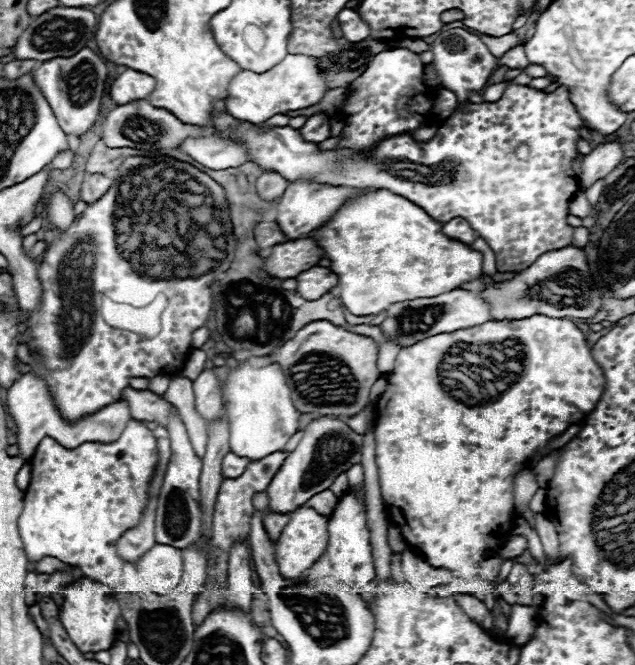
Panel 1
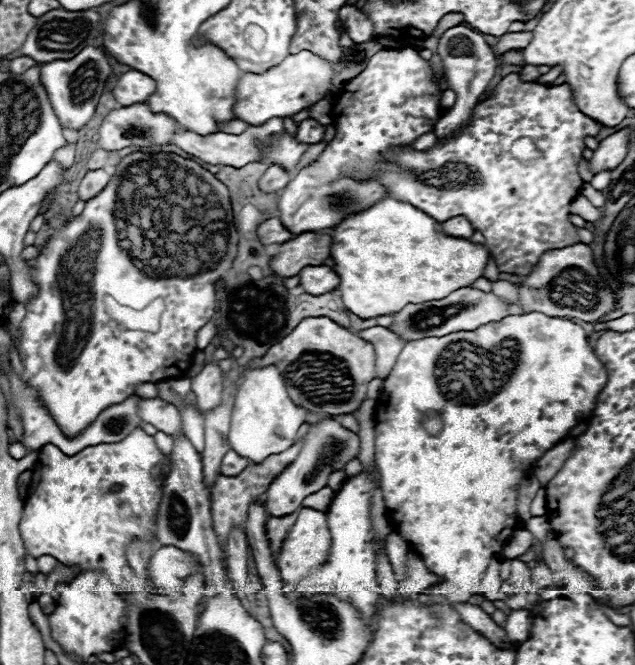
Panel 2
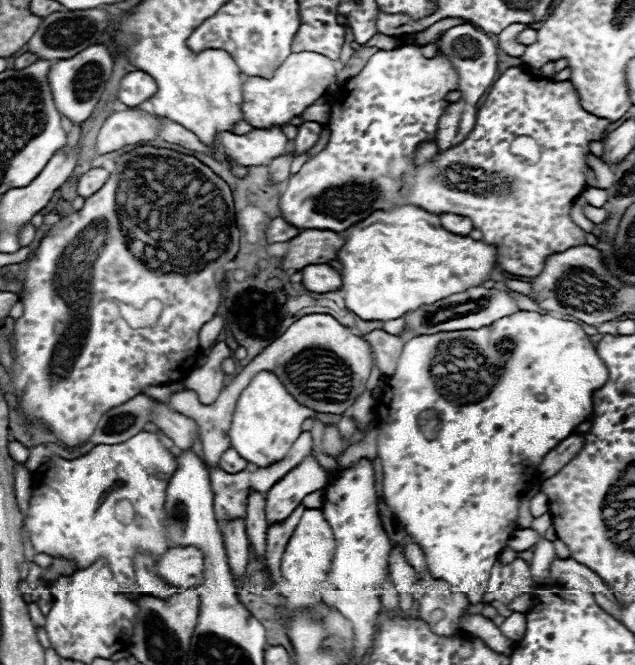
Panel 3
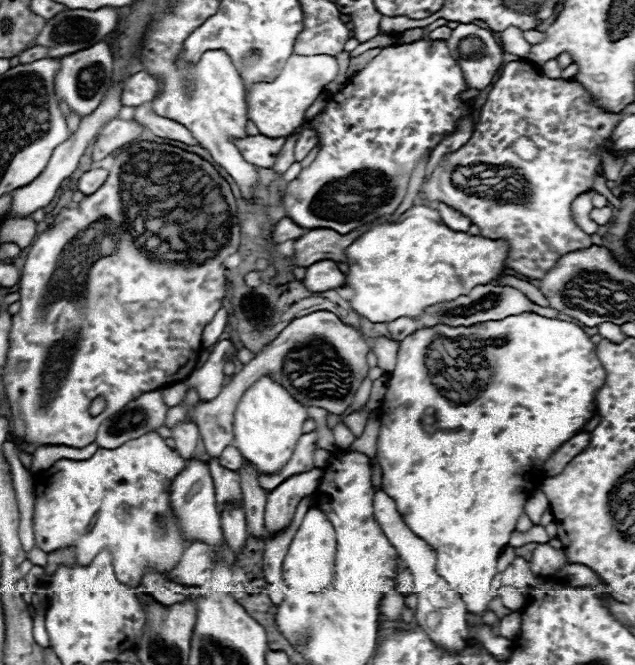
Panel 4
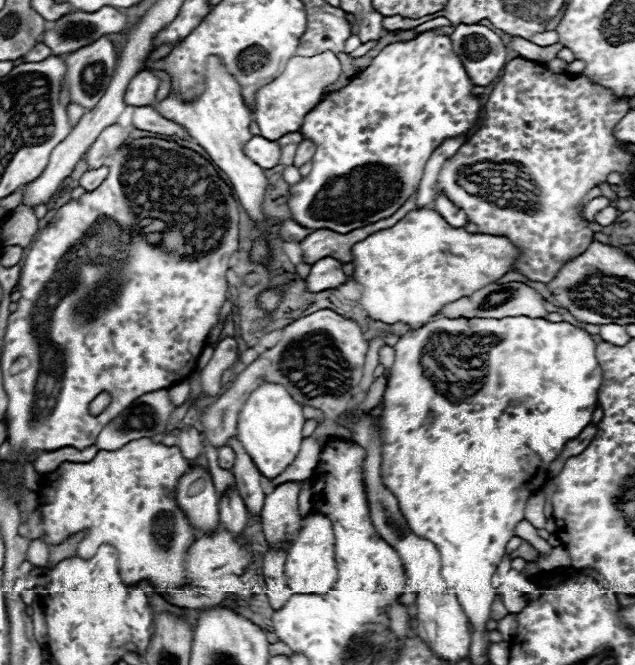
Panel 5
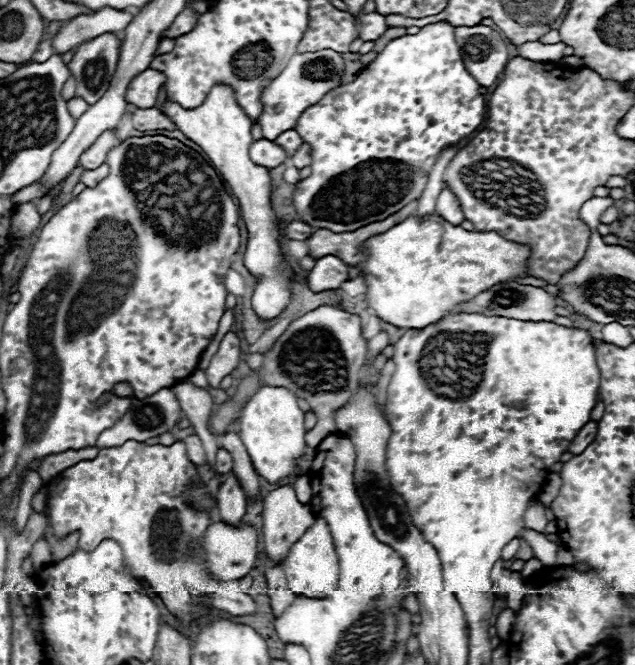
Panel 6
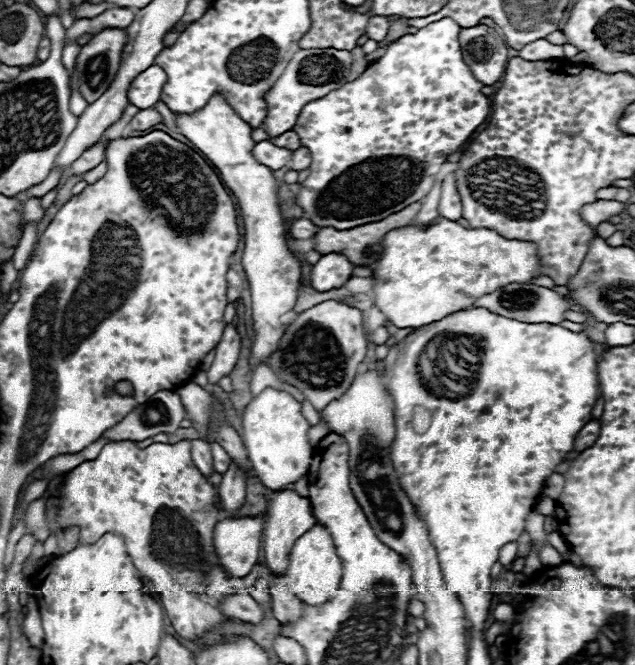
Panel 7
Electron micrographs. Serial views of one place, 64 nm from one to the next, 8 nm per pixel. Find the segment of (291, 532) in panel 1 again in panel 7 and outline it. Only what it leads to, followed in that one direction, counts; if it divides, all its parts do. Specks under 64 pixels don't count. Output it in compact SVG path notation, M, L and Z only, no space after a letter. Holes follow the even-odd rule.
M314 524L304 536L300 536L300 540L296 540L290 552L286 580L288 580L288 590L296 594L302 602L312 606L320 606L336 594L342 580L342 562L336 556L332 536L322 524Z

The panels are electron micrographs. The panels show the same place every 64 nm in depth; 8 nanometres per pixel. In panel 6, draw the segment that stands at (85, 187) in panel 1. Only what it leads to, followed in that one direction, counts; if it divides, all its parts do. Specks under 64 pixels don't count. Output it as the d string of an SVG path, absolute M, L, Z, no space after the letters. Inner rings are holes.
M102 164L96 170L84 170L80 182L84 182L88 188L94 188L100 180L104 180L104 176L108 176L108 166L106 164Z

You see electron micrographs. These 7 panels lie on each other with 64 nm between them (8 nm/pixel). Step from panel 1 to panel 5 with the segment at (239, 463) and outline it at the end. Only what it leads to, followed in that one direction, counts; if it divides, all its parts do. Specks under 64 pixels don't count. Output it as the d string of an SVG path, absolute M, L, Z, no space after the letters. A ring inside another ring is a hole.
M222 446L218 450L218 464L220 464L220 468L226 468L226 470L232 470L234 468L236 454L234 454L234 450L230 446Z

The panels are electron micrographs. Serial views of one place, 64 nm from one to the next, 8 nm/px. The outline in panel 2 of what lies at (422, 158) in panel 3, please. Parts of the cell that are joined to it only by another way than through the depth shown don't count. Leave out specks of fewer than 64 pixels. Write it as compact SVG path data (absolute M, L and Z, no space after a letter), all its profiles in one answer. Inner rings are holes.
M426 132L424 136L418 136L418 138L412 142L412 146L414 146L416 150L430 150L434 144L436 144L436 134L434 134L434 132Z

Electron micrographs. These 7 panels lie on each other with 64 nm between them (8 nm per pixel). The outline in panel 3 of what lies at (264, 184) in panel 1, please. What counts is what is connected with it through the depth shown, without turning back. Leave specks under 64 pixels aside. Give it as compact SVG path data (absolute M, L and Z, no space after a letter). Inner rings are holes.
M278 156L268 164L272 184L284 184L290 178L290 162L292 162L290 156Z

